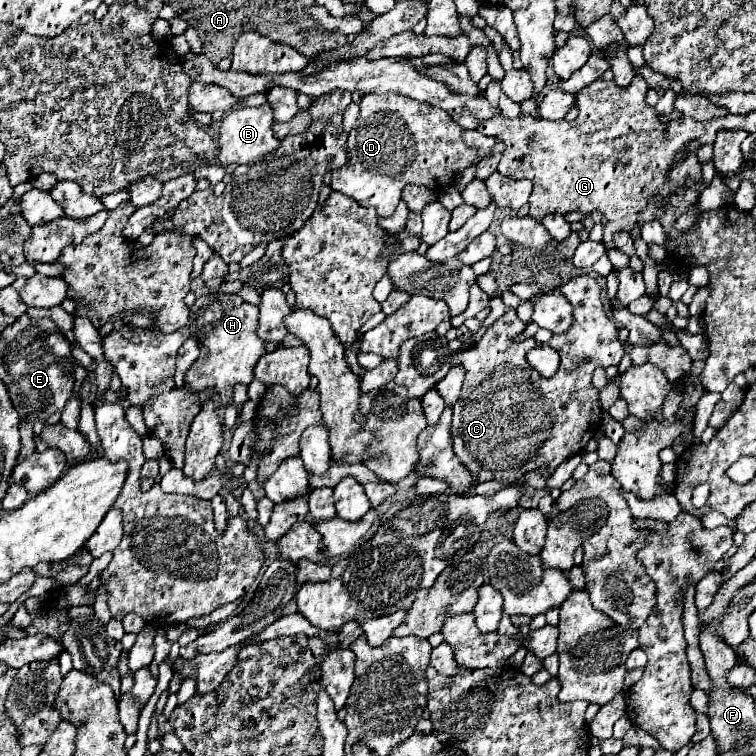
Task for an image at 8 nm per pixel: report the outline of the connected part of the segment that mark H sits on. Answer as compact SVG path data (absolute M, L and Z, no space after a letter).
M208 293L198 297L190 311L190 331L192 337L200 341L200 347L206 347L206 367L190 367L186 373L186 389L204 391L214 397L218 403L228 405L232 399L232 389L238 383L252 383L254 365L266 353L264 341L256 335L258 325L258 307L242 301L240 295L226 293Z

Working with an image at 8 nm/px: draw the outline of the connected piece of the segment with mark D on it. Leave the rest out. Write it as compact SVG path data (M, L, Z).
M398 93L384 95L364 95L360 103L360 117L356 127L348 135L348 163L336 171L332 171L330 187L342 195L356 199L362 207L374 207L378 217L390 217L400 201L400 193L408 183L418 183L428 189L440 189L452 185L460 177L460 173L476 161L478 151L470 149L462 139L462 127L452 121L448 113L438 107L414 101L412 97L404 97Z

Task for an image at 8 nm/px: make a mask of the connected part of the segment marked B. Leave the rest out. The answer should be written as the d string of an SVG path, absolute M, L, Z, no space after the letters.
M262 105L262 107L240 107L230 111L222 125L220 125L220 133L218 133L218 161L222 167L228 167L230 163L242 165L242 163L252 163L268 153L272 153L280 141L274 137L272 133L272 109L270 105Z

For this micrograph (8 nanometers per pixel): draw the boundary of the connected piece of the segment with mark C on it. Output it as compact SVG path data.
M578 275L562 285L560 291L574 307L574 325L564 335L554 335L548 343L560 353L560 367L554 377L544 379L528 365L526 353L538 347L534 339L514 347L514 324L519 324L514 308L509 308L492 329L486 329L476 345L452 355L452 365L462 365L466 371L462 397L452 409L454 453L472 473L478 471L480 483L490 479L512 483L538 467L554 471L566 457L584 451L588 441L600 431L602 409L598 389L592 385L592 373L596 367L620 363L624 355L624 347L618 341L620 329L608 319L600 301L600 285L594 277Z

